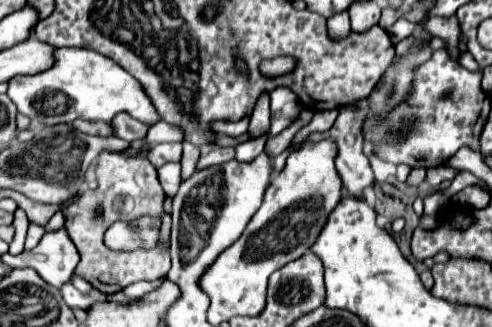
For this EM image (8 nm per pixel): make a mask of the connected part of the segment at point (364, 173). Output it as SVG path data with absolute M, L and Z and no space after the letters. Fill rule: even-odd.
M367 99L358 100L349 105L345 105L339 109L339 114L335 120L334 125L329 131L315 132L309 134L305 138L305 142L321 142L321 140L331 139L337 144L337 156L335 156L335 166L337 166L337 172L343 180L343 188L347 190L349 196L355 196L359 198L361 192L373 184L373 172L369 168L369 160L367 156L363 154L363 134L361 134L361 126L363 126L363 120L365 120L365 114L369 110L369 101ZM350 105L357 105L357 109L353 111Z

